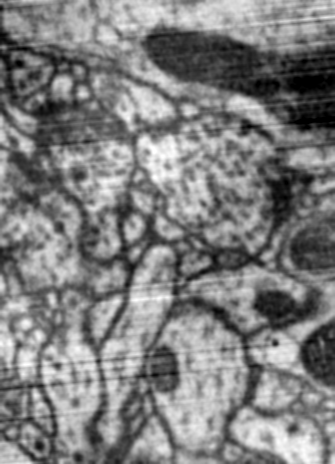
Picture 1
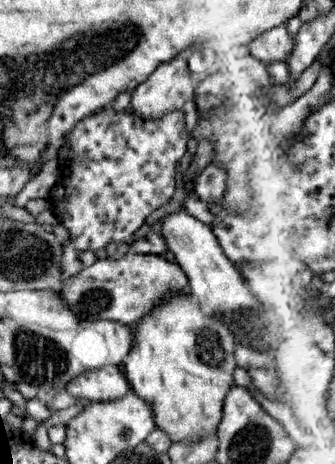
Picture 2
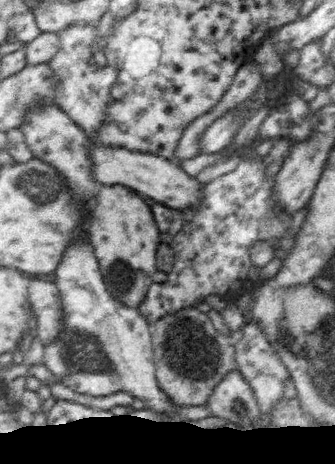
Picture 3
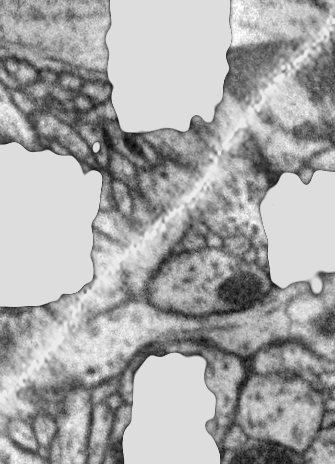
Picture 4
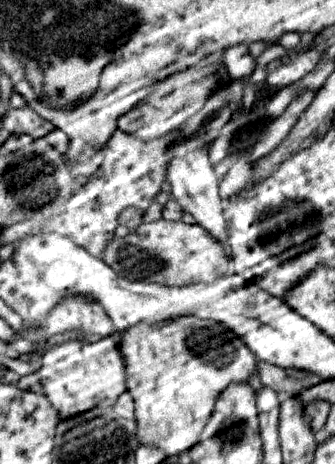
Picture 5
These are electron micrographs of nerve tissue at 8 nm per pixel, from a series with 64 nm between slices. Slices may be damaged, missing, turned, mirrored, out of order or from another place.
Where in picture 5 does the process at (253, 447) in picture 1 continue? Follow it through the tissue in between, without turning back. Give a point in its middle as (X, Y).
(78, 377)

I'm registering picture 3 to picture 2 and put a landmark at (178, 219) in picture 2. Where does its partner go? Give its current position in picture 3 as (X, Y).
(179, 183)

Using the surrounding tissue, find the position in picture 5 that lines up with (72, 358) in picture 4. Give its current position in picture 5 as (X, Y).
(291, 334)

